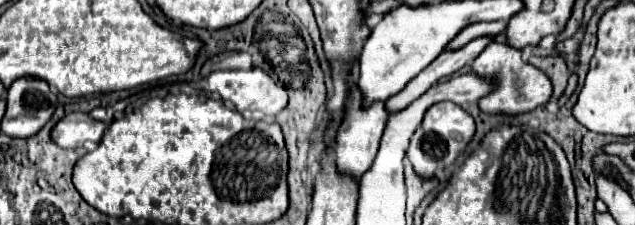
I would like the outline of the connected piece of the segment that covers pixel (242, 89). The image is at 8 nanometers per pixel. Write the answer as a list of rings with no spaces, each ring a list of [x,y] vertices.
[[[252,67],[248,71],[216,71],[202,81],[202,87],[208,89],[208,91],[220,93],[224,101],[232,101],[236,111],[240,111],[240,113],[250,109],[250,111],[262,111],[264,115],[276,117],[288,103],[286,89],[276,85],[270,79],[270,75],[266,75],[260,67]]]

